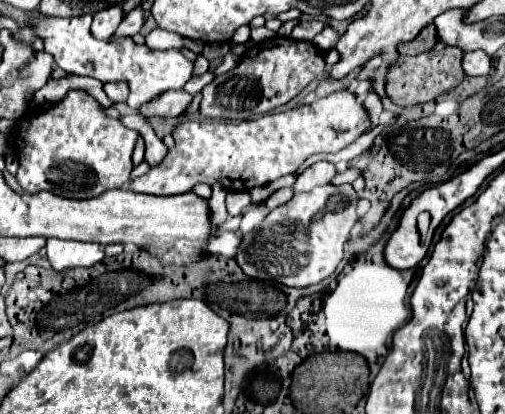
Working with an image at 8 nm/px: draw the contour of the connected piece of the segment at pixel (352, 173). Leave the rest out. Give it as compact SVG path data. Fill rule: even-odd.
M351 167L347 169L345 173L337 173L333 179L331 179L331 185L341 185L341 183L353 183L355 179L359 177L359 169L357 167Z

